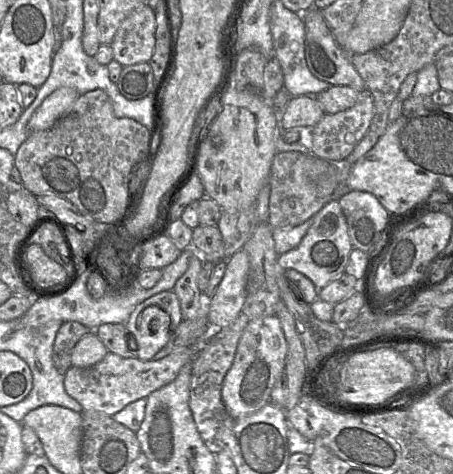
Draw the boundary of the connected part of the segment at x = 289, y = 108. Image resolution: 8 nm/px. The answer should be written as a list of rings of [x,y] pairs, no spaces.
[[[316,95],[293,96],[285,108],[282,126],[286,130],[299,126],[314,127],[324,114]]]

